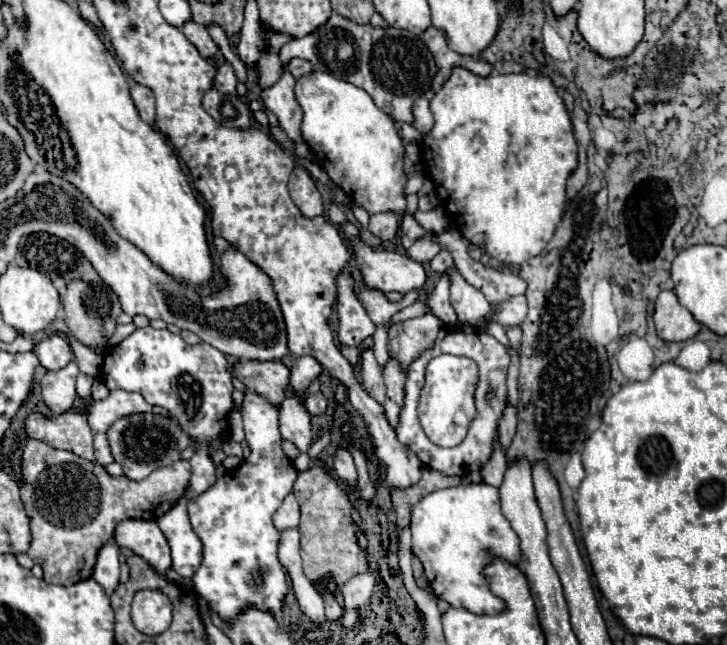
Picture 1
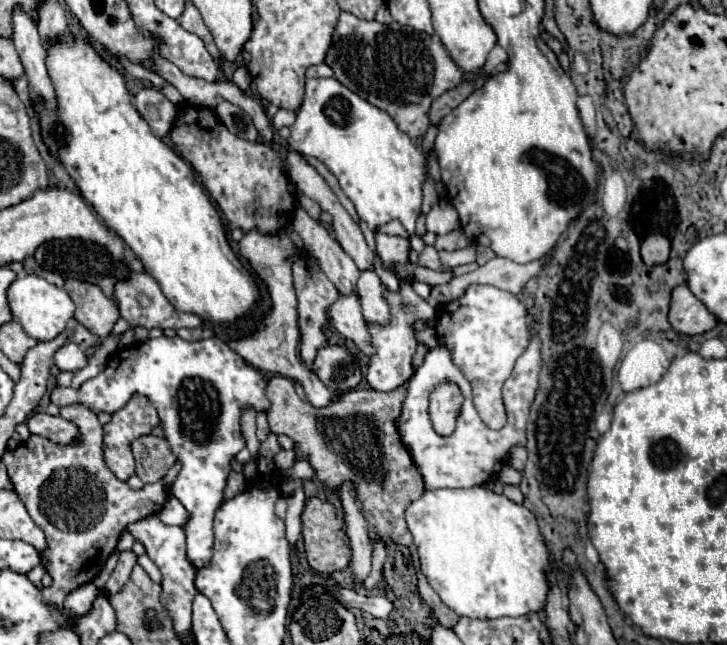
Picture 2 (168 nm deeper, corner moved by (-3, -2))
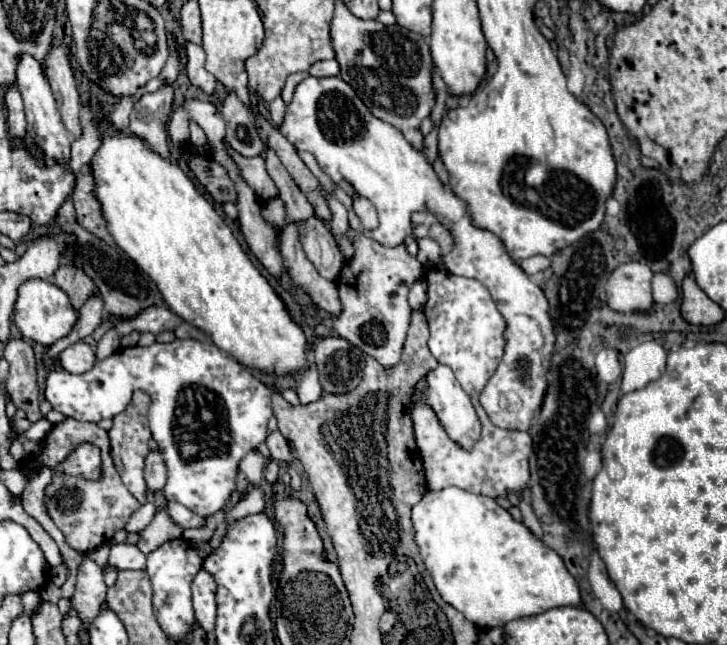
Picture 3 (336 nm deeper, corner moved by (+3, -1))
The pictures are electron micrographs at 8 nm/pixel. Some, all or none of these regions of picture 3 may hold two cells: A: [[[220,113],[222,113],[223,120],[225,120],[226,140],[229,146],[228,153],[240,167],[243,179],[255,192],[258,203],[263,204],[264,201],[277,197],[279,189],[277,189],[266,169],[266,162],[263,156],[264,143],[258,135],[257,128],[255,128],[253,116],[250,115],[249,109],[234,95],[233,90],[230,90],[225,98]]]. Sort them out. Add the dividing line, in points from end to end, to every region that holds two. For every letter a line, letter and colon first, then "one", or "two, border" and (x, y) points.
A: two, border (229, 147), (245, 157), (262, 155)

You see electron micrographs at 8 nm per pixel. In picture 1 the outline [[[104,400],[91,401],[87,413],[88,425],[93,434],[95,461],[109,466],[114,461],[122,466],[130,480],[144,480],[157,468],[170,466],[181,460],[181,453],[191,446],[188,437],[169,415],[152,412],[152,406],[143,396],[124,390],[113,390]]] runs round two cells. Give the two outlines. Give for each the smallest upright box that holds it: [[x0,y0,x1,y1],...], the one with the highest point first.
[[87,390,153,466],[107,411,191,481]]

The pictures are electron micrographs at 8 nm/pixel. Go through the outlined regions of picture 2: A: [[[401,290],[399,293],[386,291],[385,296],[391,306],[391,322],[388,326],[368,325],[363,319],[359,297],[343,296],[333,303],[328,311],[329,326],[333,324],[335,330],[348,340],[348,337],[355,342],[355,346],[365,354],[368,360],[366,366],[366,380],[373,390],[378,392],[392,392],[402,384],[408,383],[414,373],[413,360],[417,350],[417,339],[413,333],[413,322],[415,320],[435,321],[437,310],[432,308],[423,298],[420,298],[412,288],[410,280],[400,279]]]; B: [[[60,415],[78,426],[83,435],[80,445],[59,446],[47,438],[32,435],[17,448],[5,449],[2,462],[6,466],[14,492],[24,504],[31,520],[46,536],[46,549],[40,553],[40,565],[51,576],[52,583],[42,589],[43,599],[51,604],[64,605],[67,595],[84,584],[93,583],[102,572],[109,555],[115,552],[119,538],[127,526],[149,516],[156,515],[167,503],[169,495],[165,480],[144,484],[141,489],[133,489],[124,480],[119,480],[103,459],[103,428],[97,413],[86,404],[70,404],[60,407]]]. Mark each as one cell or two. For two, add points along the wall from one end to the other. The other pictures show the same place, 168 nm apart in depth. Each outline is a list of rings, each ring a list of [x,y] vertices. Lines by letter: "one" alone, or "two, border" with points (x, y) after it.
A: two, border (368, 325), (368, 332), (375, 349), (369, 360)
B: one

